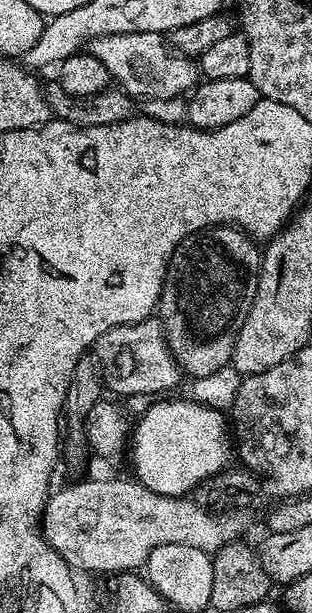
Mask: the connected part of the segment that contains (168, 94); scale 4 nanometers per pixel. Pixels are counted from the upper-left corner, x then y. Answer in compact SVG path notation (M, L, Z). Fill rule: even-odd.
M110 33L104 37L92 37L89 51L109 71L112 82L130 94L132 98L161 97L165 101L179 99L194 90L201 74L196 62L176 49L161 33Z

